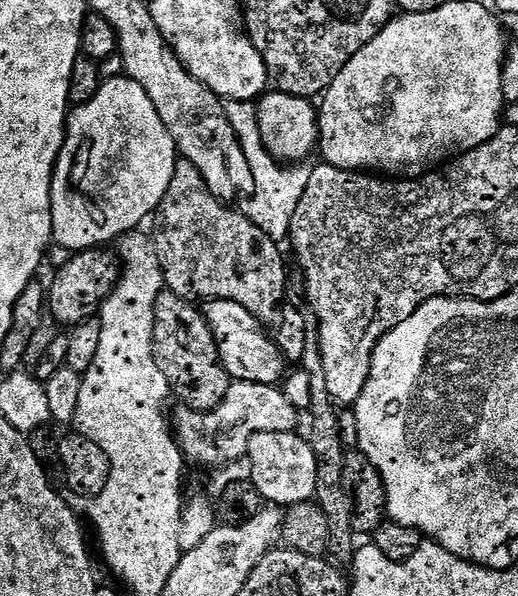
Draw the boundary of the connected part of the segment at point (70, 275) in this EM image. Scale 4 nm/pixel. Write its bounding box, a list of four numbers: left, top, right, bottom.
[46,250,118,326]

